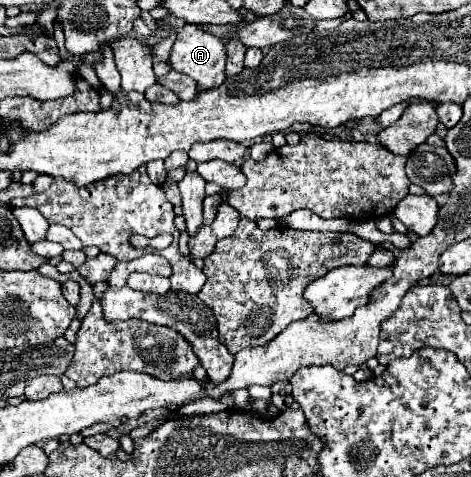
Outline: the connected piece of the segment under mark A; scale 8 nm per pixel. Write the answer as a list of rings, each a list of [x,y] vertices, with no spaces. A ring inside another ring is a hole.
[[[184,24],[178,32],[178,38],[170,52],[170,64],[176,72],[188,74],[192,80],[196,80],[198,90],[210,90],[214,86],[220,86],[226,80],[224,66],[226,66],[226,46],[222,38],[202,30],[198,24]]]

